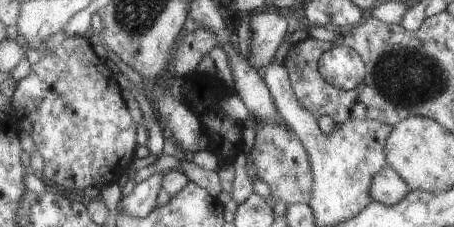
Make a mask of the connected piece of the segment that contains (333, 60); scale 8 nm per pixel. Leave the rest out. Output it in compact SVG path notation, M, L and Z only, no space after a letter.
M337 45L325 51L319 63L321 63L319 69L323 77L335 87L353 90L363 85L367 79L366 61L348 45Z

